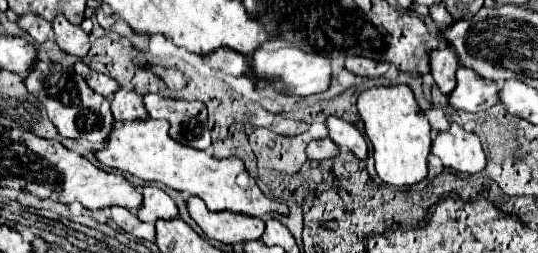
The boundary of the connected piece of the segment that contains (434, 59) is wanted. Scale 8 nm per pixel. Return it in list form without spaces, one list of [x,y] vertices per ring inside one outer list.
[[[449,47],[443,49],[433,49],[429,53],[431,59],[431,75],[435,83],[439,85],[441,93],[449,93],[451,87],[455,87],[455,69],[457,69],[457,59]]]

